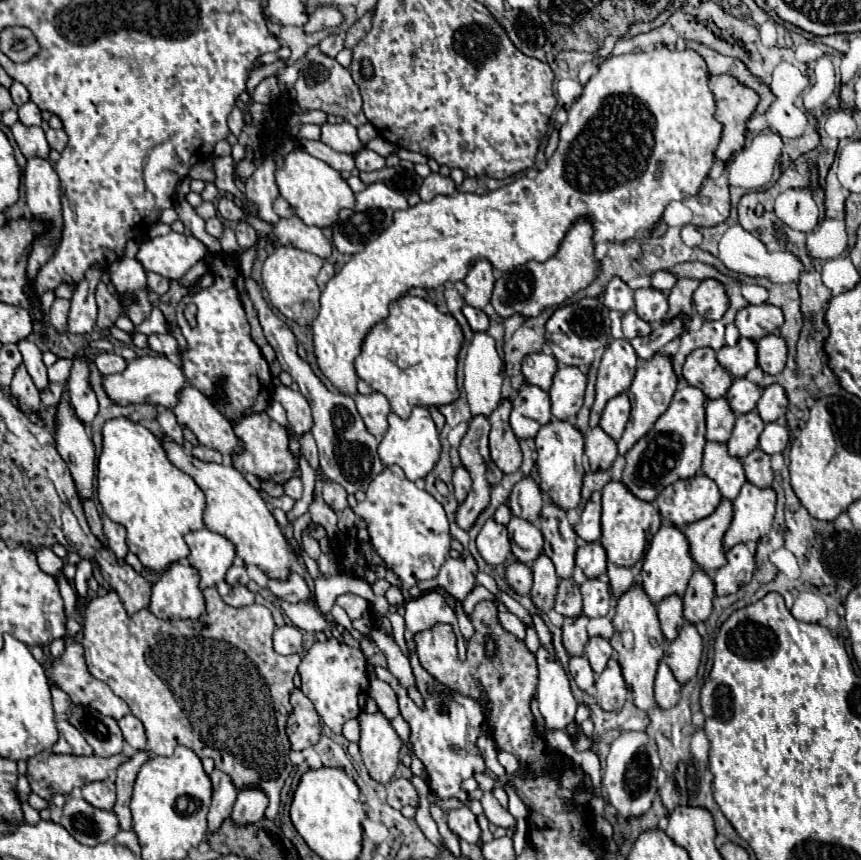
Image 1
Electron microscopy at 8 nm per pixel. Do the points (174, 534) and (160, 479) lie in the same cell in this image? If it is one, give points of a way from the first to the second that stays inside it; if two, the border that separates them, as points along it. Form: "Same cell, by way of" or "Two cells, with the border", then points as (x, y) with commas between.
Same cell, by way of (170, 520)

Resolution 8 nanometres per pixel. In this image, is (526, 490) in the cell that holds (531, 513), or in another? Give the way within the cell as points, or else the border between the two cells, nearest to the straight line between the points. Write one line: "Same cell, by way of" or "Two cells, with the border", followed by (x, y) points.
Same cell, by way of (533, 502)

